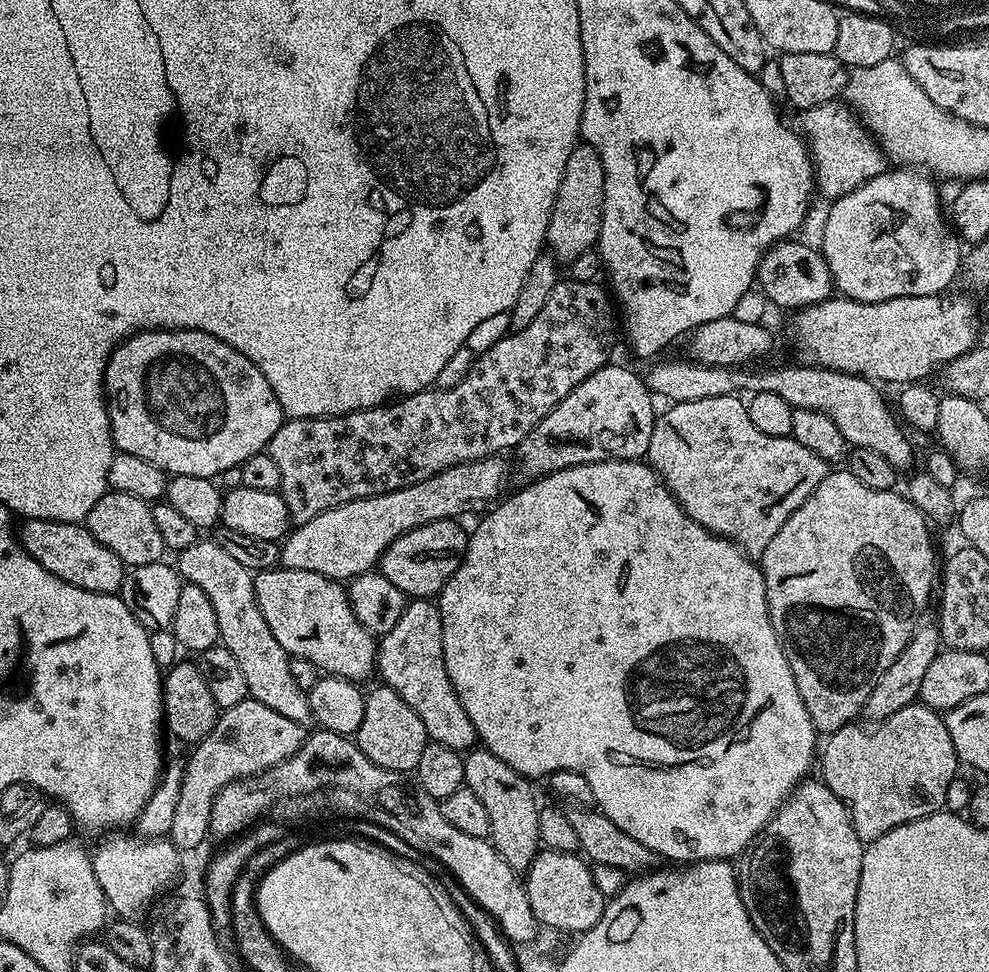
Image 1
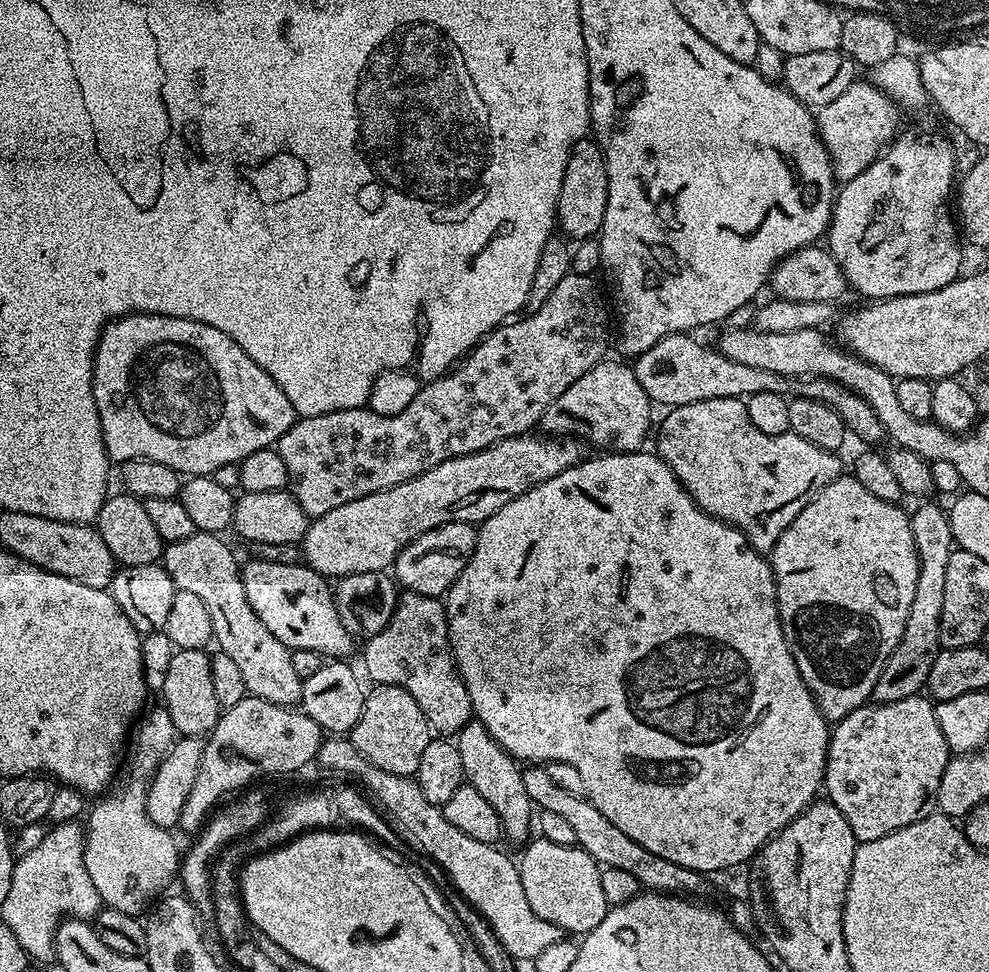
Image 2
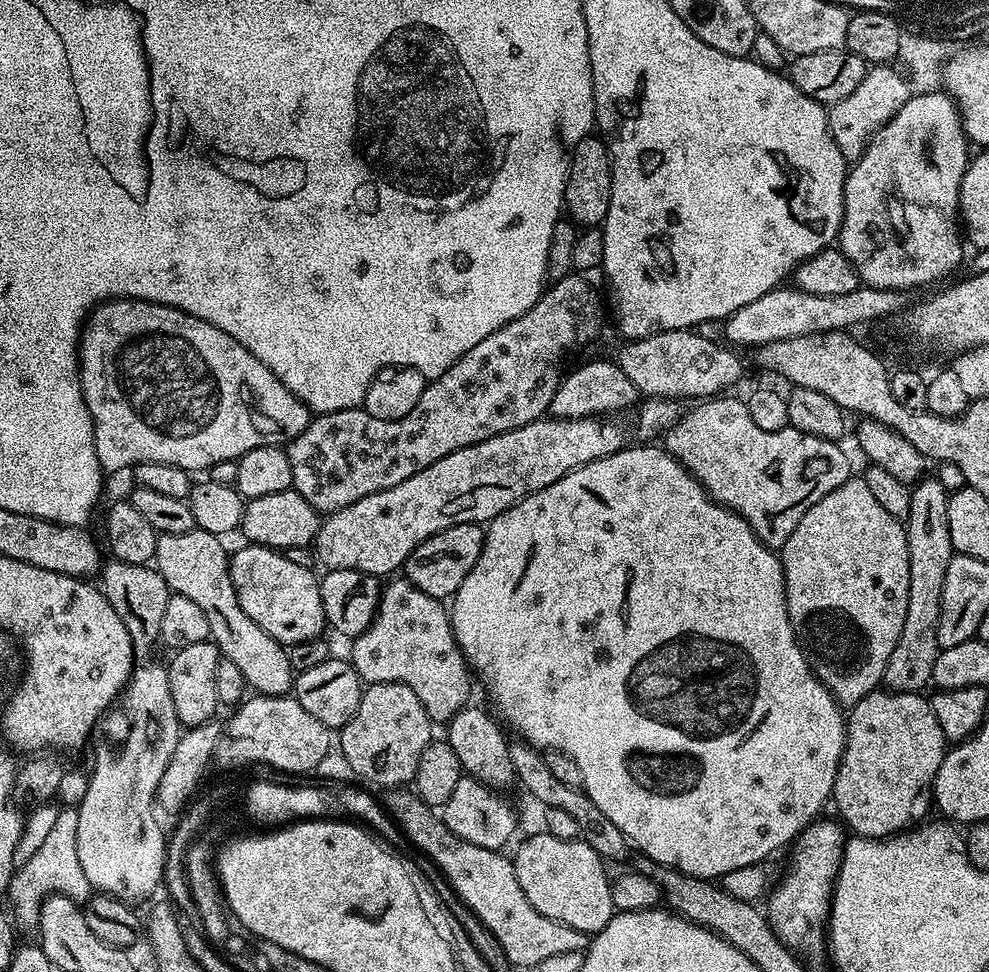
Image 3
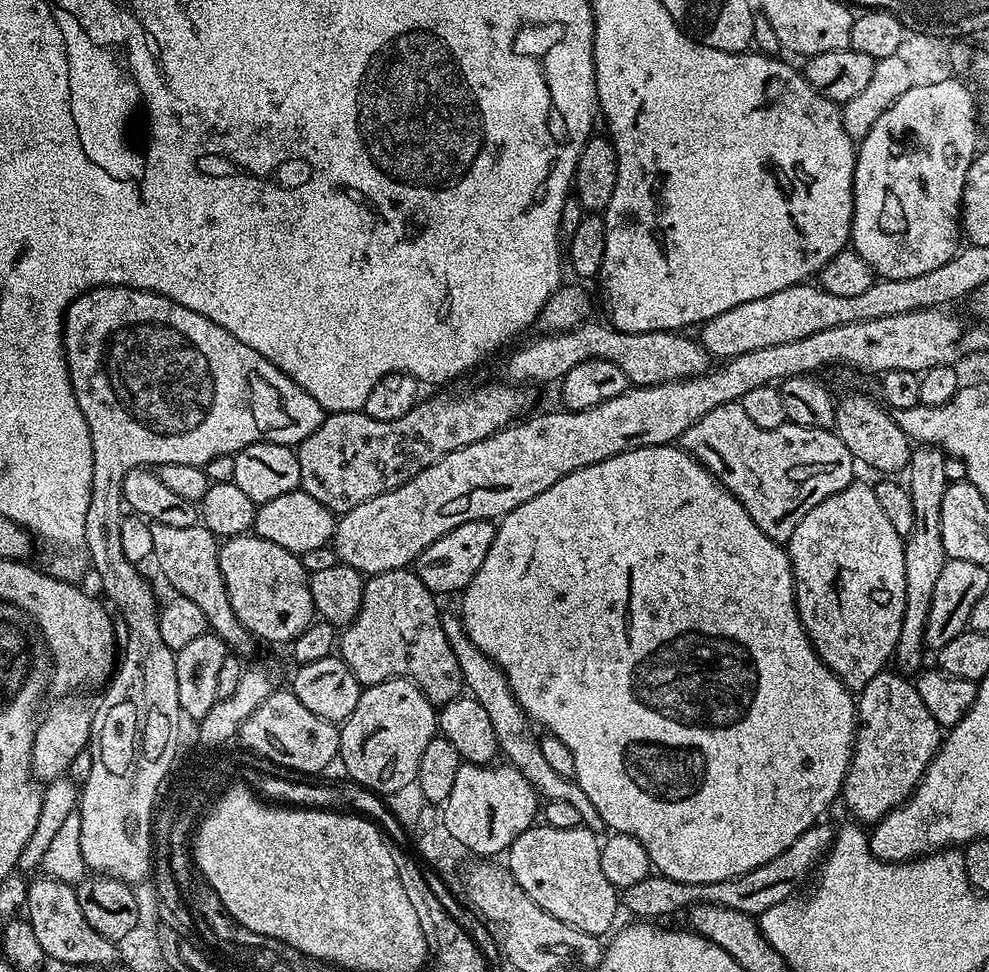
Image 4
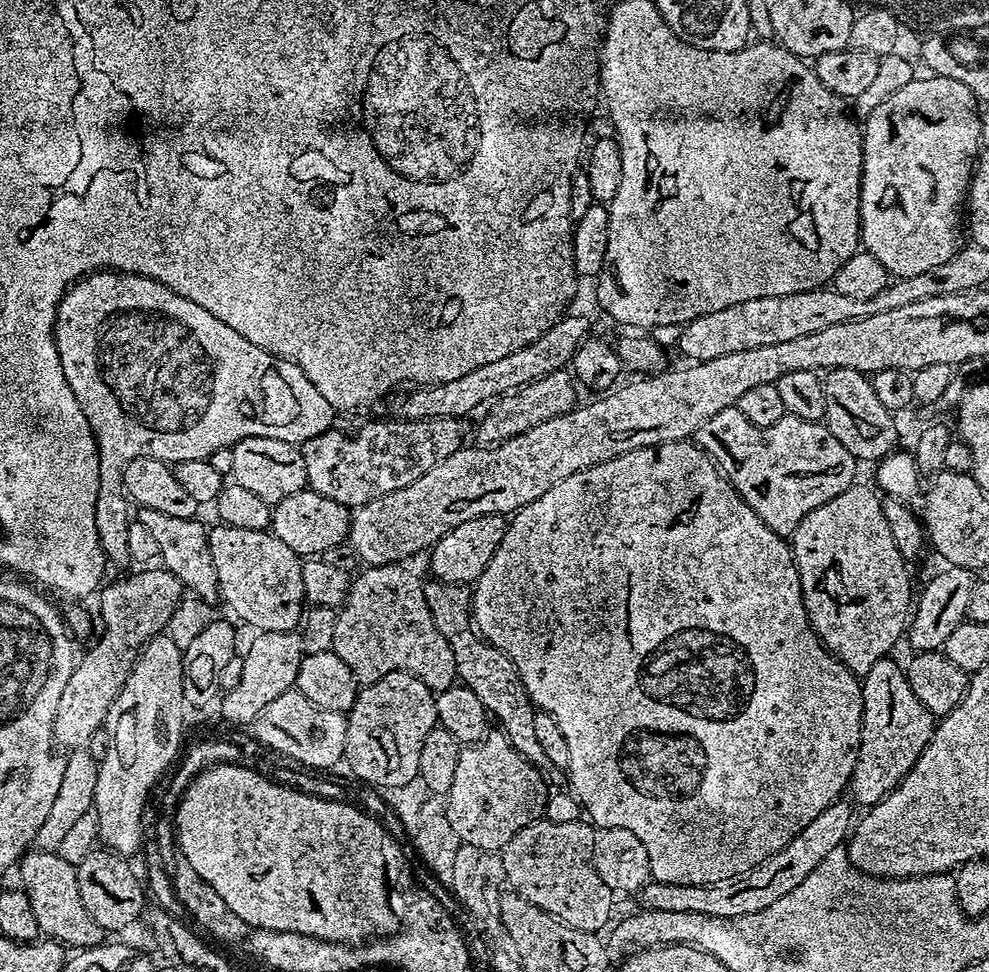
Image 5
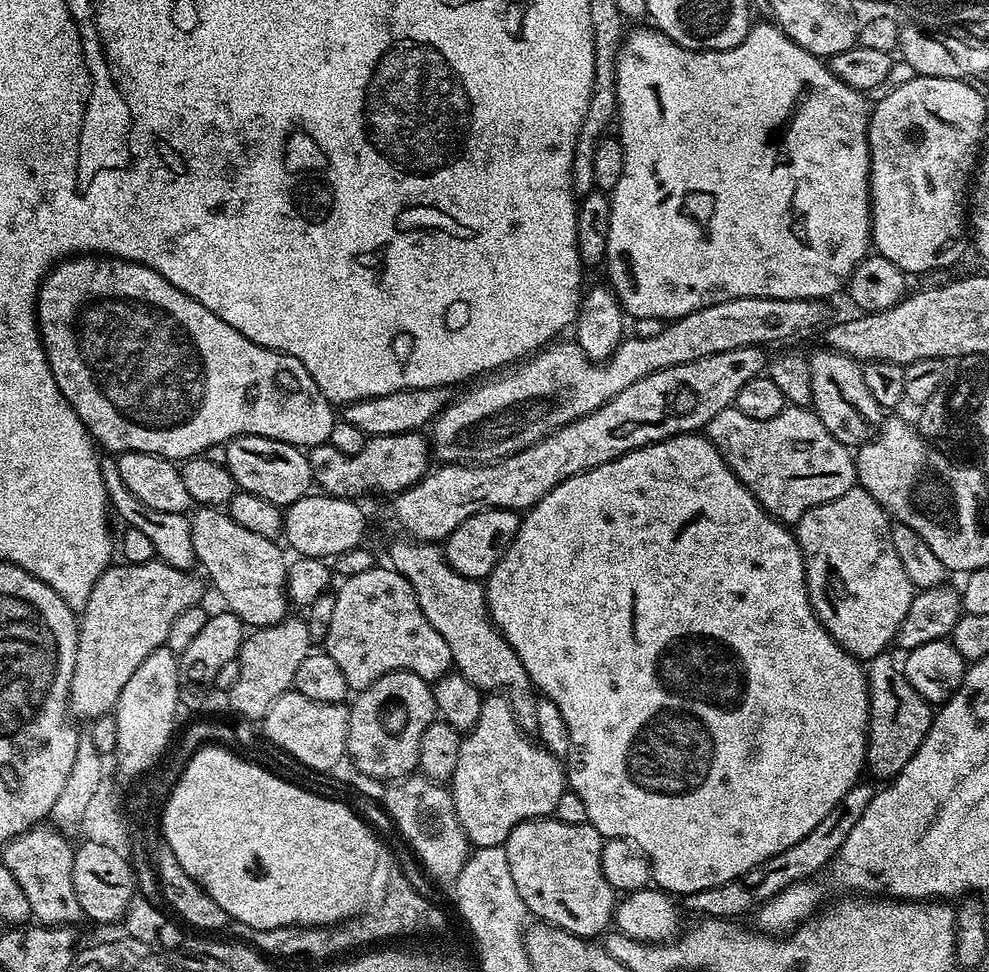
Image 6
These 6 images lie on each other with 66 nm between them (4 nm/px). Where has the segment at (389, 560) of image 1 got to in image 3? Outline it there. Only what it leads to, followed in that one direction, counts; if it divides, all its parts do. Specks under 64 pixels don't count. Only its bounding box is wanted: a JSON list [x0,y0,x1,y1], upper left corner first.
[402,524,485,602]

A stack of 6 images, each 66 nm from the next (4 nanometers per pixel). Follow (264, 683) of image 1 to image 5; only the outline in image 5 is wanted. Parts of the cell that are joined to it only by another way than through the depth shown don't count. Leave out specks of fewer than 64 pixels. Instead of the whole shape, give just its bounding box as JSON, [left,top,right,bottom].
[134,509,220,602]

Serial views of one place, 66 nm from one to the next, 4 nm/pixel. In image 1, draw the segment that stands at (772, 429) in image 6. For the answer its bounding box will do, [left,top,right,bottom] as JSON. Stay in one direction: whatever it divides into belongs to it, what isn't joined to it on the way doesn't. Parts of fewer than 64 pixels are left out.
[647,395,830,558]

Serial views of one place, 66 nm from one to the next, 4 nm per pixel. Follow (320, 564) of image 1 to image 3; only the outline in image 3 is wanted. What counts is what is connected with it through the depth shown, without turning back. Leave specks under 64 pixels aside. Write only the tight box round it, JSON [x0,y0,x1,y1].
[314,398,682,578]

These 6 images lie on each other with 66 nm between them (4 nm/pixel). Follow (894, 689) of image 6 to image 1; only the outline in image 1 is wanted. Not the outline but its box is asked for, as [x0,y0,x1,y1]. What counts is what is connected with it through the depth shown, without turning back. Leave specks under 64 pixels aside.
[818,703,958,842]

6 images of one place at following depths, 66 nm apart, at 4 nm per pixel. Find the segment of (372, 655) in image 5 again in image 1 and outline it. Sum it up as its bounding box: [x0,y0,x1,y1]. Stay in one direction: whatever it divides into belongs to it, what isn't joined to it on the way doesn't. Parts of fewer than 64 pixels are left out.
[376,598,477,753]

